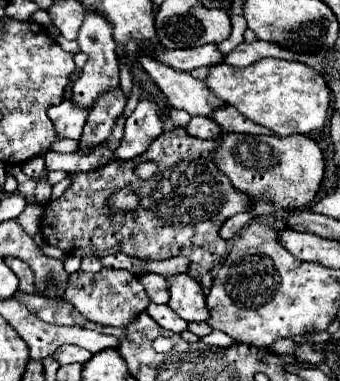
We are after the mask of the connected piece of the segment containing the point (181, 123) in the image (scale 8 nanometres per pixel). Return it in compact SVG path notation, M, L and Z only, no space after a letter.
M168 108L168 116L170 116L170 120L174 122L174 126L176 128L186 128L188 126L188 122L192 120L192 116L188 114L188 112L184 112L184 110L176 110L176 108Z

